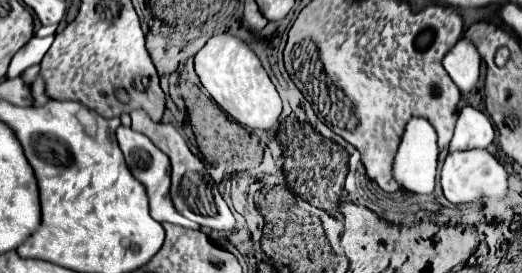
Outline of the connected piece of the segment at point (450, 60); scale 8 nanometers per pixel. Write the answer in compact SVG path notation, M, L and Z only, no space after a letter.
M462 38L456 42L456 46L444 56L444 68L458 86L462 98L458 104L458 112L468 106L468 96L478 80L480 80L480 54L470 38Z

